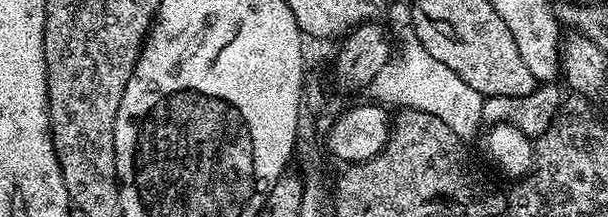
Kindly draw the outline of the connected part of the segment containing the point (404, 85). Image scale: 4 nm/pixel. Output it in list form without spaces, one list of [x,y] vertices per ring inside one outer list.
[[[410,38],[402,48],[402,53],[395,55],[384,66],[384,70],[380,70],[380,74],[376,74],[376,78],[370,83],[368,92],[374,96],[375,101],[381,102],[383,105],[398,104],[402,108],[415,108],[421,112],[428,114],[436,114],[436,118],[440,118],[440,122],[444,122],[448,126],[452,126],[452,130],[457,136],[463,138],[471,138],[483,127],[482,118],[482,101],[483,96],[476,90],[472,90],[472,86],[468,86],[468,82],[464,82],[456,74],[452,74],[452,70],[448,70],[448,66],[444,66],[444,62],[440,62],[436,58],[432,58],[432,54],[428,54],[428,50],[424,50],[424,46],[420,46],[418,41]]]

